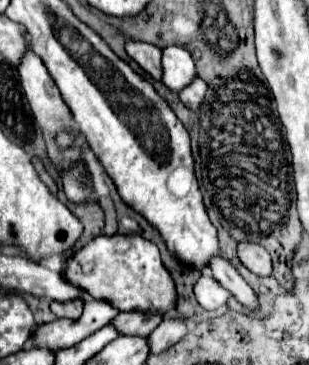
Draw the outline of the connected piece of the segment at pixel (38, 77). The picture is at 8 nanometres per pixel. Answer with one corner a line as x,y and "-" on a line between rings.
28,43
28,49
26,53
22,55
22,61
18,63
18,73
20,73
20,81
22,81
22,89
26,93
26,99
30,103
30,109
32,109
32,115
36,119
36,123
42,127
42,133
44,133
44,141
46,141
46,147
48,147
48,155
54,163
56,169
62,169
62,167
68,167
72,161
76,161
80,157
80,151
78,149
68,149
68,151
60,151
56,145
54,145
54,135
62,129
68,129
68,131
76,131
74,129
74,119
72,119
72,113
70,109
64,105
60,93
58,93
58,87
54,85
52,77
48,75
46,71
46,65
42,63
42,59
32,51
30,43

